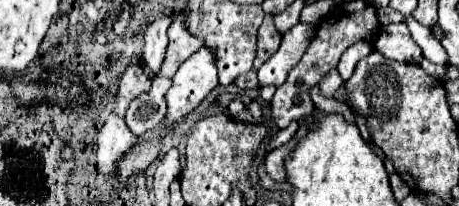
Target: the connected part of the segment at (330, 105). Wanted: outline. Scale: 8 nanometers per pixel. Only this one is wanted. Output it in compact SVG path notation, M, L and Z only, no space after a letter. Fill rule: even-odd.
M319 85L312 87L310 96L316 108L319 108L325 113L341 114L349 123L355 124L355 118L348 106L336 99L326 98L320 93Z

